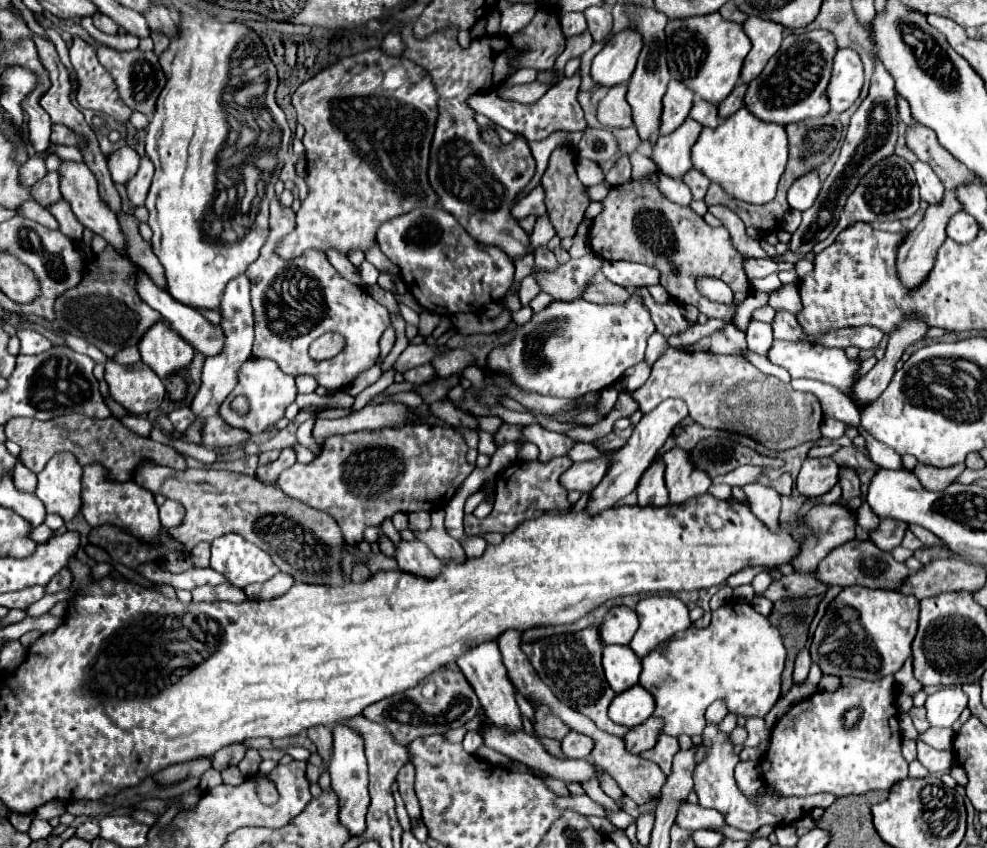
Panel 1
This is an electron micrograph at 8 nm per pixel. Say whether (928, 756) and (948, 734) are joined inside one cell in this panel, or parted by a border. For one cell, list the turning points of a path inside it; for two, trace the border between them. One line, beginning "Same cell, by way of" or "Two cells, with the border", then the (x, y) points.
Two cells, with the border (918, 740), (923, 741), (923, 743), (927, 743), (927, 745), (930, 745), (931, 747), (938, 749), (939, 751), (953, 751)

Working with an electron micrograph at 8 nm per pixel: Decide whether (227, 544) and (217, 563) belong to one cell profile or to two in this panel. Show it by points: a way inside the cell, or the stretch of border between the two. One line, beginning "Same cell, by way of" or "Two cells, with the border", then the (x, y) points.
Same cell, by way of (221, 554)

